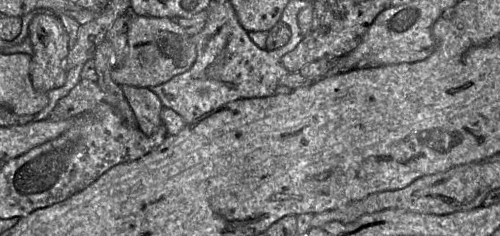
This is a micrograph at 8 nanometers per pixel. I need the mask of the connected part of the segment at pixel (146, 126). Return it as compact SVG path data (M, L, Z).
M121 86L121 88L135 115L137 127L147 136L156 133L162 125L160 114L163 105L159 97L146 87Z

